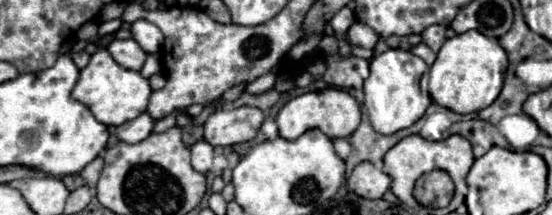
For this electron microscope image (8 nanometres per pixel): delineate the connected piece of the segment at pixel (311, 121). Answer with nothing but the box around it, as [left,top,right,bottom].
[276,88,360,140]

